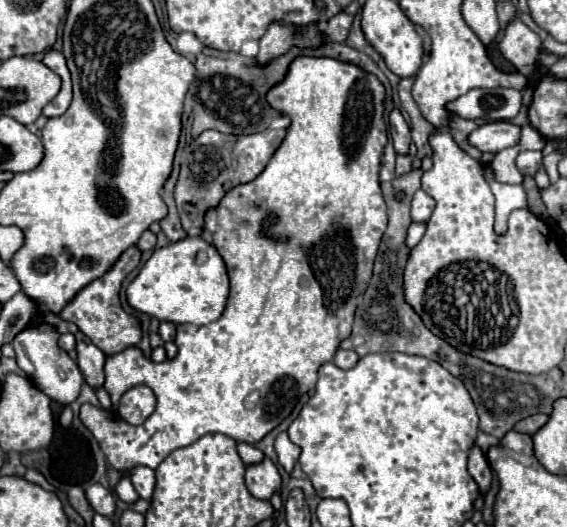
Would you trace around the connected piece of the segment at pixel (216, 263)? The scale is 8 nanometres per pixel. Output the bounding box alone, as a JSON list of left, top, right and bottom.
[126,236,228,326]

